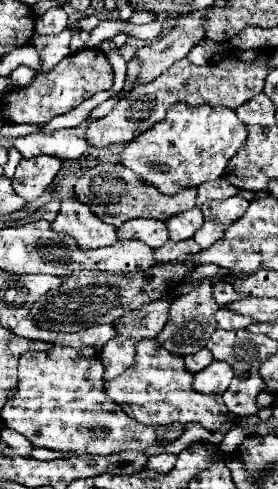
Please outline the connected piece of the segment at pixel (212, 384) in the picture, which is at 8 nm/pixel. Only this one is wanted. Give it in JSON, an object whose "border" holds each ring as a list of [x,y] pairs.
{"border":[[[211,362],[207,368],[195,374],[193,388],[203,394],[223,394],[233,378],[233,368],[225,362]]]}

